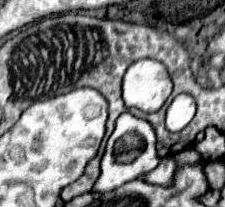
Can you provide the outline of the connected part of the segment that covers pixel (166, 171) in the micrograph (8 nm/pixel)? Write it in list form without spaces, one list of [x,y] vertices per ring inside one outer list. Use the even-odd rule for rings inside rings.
[[[166,157],[160,161],[160,165],[156,169],[152,169],[150,173],[144,175],[144,179],[148,183],[158,183],[158,185],[170,185],[172,183],[172,175],[176,169],[176,161],[174,157]]]

